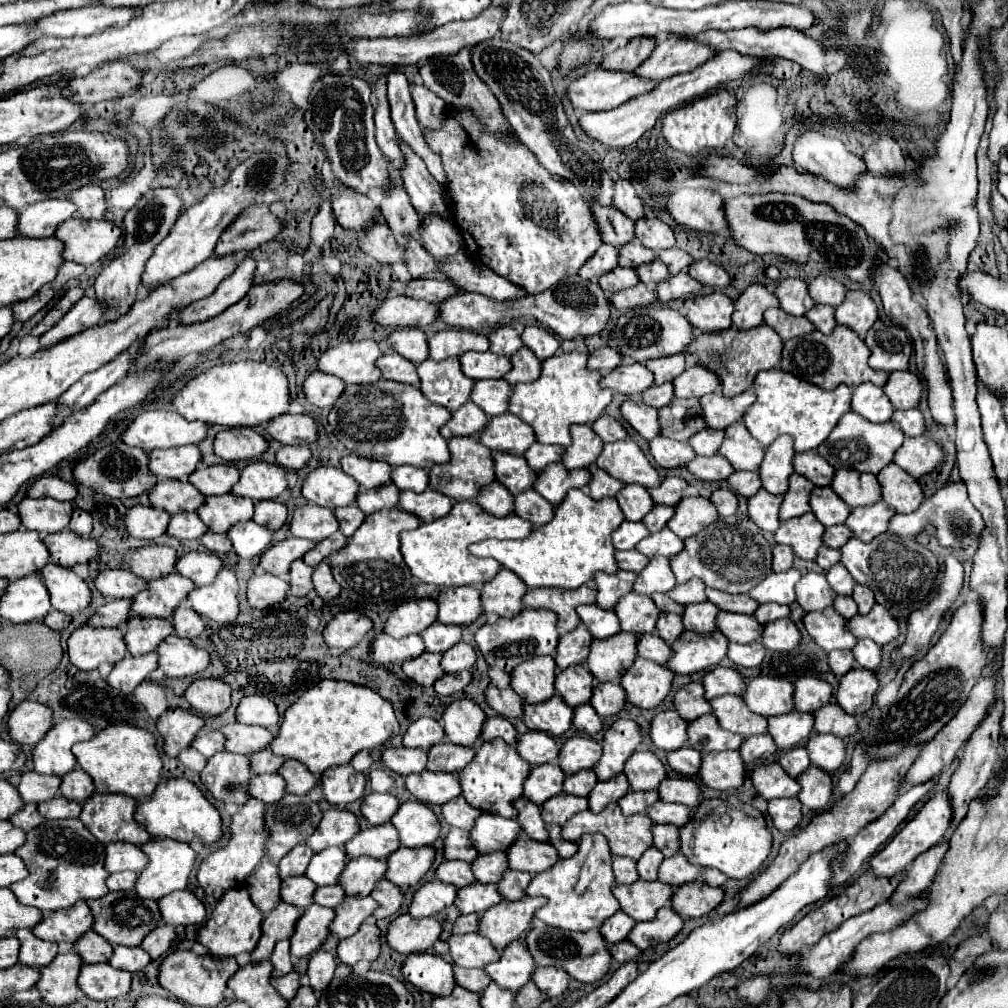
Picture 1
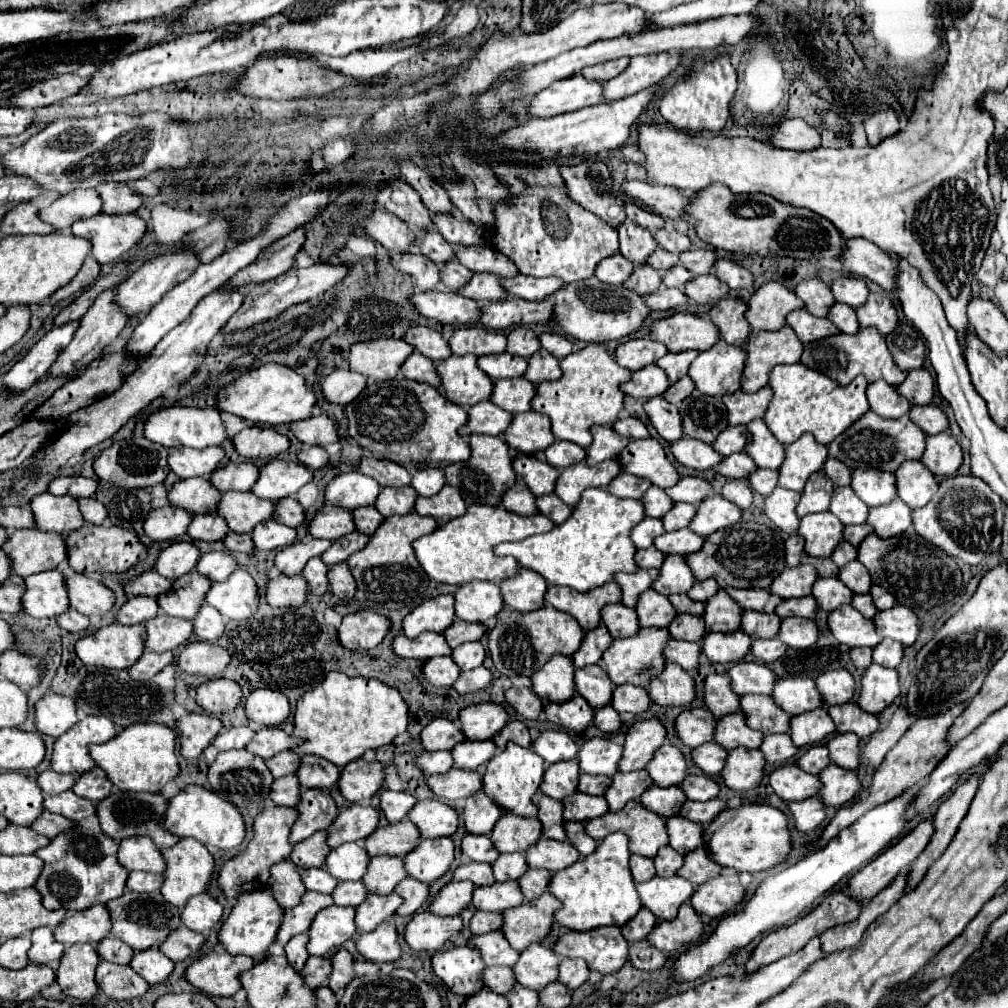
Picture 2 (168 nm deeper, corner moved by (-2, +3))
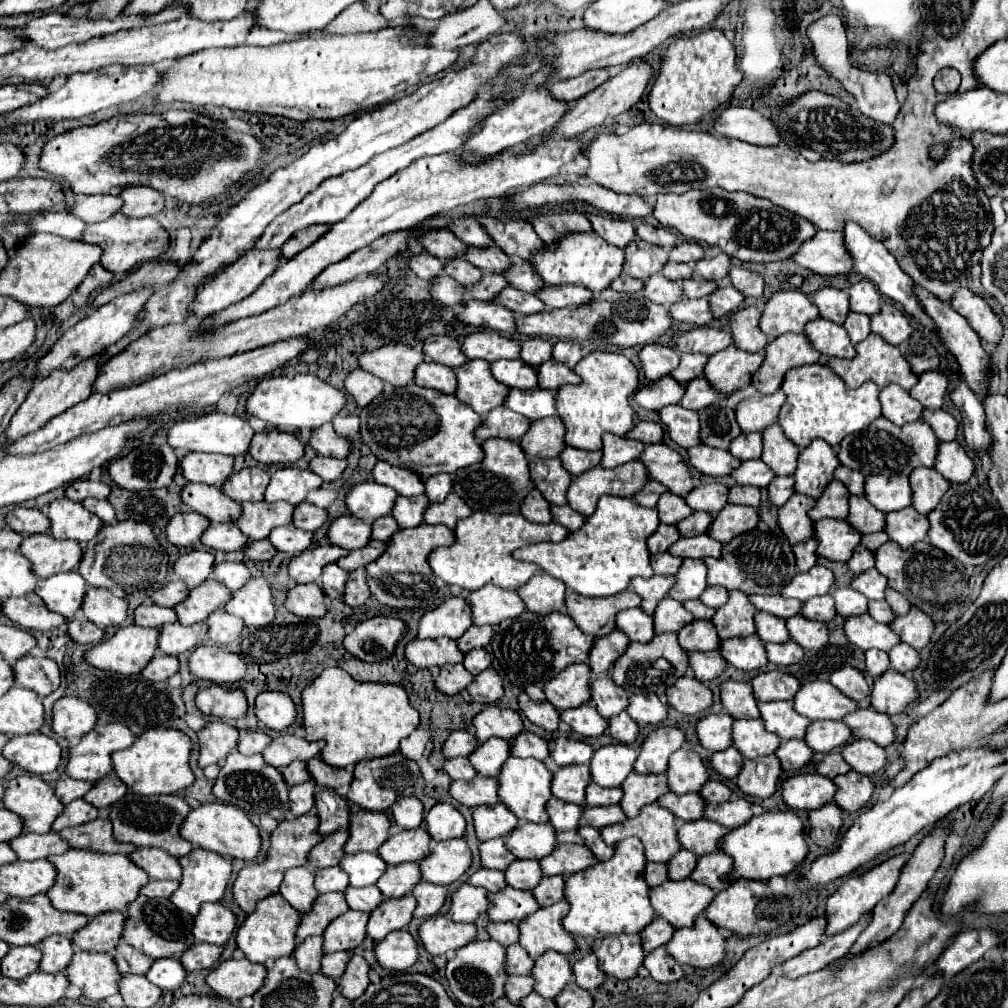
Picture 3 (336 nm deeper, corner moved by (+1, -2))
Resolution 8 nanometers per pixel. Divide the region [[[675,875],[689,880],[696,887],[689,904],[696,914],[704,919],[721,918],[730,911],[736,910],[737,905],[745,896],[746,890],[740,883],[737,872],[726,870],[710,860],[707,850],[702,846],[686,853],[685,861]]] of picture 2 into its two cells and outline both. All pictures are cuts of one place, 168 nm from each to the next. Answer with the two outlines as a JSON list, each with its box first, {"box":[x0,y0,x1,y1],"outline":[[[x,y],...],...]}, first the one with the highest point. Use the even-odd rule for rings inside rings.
[{"box":[675,846,723,888],"outline":[[[701,846],[686,853],[685,861],[675,875],[689,880],[697,888],[709,879],[718,877],[723,870],[723,867],[710,860],[707,850]]]},{"box":[689,869,746,919],"outline":[[[725,869],[718,877],[698,886],[689,901],[692,909],[704,919],[721,918],[736,910],[746,891],[738,877],[736,871]]]}]

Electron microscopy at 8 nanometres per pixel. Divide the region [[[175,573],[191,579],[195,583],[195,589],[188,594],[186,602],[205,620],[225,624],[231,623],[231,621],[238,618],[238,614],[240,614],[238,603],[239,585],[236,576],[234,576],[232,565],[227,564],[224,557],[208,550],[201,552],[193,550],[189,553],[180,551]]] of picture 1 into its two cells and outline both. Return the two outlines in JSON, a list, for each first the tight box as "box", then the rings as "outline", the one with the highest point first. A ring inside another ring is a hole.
[{"box":[175,550,227,586],"outline":[[[193,550],[189,553],[180,551],[179,560],[175,567],[175,573],[191,579],[195,586],[210,585],[216,576],[227,564],[224,557],[211,553],[211,551]]]},{"box":[187,564,240,623],"outline":[[[226,564],[210,585],[195,586],[187,597],[192,606],[207,621],[231,623],[240,614],[238,589],[232,565]]]}]

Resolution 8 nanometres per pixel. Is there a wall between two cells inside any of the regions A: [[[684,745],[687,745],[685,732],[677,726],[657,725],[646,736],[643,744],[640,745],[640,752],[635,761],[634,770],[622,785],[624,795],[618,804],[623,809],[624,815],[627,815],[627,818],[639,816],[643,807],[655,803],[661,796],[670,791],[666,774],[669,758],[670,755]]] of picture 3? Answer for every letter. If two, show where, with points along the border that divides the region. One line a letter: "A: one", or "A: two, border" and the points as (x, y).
A: two, border (633, 770), (643, 773), (665, 773)

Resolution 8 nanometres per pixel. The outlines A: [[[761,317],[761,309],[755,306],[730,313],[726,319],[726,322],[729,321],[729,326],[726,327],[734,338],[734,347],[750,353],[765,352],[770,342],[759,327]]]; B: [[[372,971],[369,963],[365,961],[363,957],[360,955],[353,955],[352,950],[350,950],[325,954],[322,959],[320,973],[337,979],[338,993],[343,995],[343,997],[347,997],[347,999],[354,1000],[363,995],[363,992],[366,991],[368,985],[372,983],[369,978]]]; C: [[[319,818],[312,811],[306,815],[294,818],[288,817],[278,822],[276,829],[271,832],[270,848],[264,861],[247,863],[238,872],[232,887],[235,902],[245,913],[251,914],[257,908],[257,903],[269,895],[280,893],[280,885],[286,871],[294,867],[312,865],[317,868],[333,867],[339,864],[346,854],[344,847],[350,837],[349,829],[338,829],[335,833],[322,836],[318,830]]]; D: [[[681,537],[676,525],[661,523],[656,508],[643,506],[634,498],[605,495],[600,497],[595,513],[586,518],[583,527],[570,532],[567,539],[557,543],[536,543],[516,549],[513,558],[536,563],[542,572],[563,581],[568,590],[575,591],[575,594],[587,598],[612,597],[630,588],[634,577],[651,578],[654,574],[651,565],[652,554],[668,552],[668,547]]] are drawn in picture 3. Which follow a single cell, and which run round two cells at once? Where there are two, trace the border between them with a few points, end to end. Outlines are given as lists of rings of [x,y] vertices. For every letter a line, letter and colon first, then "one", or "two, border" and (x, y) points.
A: one
B: two, border (353, 955), (348, 960), (346, 968), (338, 980)
C: two, border (324, 836), (307, 855), (308, 864)
D: two, border (661, 523), (646, 539), (647, 548), (651, 554)

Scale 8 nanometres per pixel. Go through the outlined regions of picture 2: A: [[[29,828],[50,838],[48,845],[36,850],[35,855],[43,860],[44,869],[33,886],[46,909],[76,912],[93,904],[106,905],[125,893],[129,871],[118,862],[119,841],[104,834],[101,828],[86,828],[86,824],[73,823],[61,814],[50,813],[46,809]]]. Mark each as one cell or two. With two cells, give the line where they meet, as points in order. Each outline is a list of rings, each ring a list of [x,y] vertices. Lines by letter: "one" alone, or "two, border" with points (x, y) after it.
A: two, border (73, 823), (70, 828), (50, 839)

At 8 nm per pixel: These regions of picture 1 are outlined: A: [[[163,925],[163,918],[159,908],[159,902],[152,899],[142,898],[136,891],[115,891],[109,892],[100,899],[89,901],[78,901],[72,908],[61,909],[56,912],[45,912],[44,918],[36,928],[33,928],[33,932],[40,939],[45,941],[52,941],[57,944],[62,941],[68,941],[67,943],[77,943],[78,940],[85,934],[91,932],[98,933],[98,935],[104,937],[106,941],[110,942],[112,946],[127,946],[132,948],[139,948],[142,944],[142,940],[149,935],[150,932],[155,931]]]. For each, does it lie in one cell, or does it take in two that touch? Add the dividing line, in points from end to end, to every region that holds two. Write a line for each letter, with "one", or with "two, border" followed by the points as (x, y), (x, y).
A: two, border (87, 902), (93, 915), (93, 929)

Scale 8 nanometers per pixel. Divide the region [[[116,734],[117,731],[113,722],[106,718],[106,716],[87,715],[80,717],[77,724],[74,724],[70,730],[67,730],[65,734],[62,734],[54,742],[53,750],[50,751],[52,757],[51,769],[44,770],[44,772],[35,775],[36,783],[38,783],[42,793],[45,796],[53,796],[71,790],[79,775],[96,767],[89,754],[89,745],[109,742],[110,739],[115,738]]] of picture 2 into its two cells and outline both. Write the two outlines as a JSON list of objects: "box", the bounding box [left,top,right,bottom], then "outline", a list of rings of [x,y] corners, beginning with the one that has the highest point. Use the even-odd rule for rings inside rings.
[{"box":[50,716,117,774],"outline":[[[82,716],[77,724],[58,737],[50,751],[51,770],[58,773],[84,774],[96,764],[89,754],[89,745],[102,744],[115,738],[117,731],[106,716]]]},{"box":[35,769,77,796],"outline":[[[47,769],[36,774],[35,779],[45,796],[53,796],[71,790],[72,785],[76,783],[77,776]]]}]

